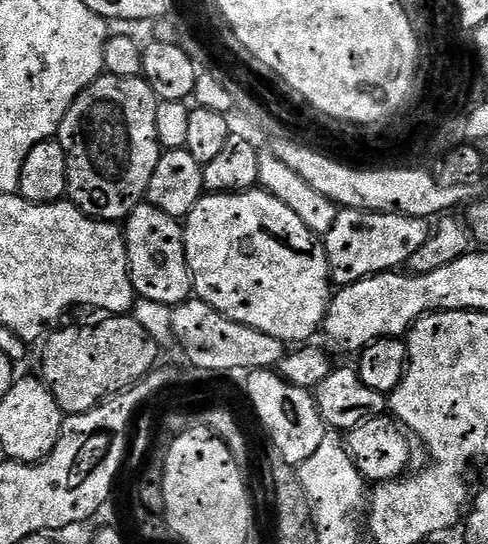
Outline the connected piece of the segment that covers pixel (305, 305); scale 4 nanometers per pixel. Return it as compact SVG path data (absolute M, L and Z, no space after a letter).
M262 188L244 190L242 194L208 193L206 196L200 198L197 205L189 211L185 221L182 223L182 227L185 256L191 269L191 285L193 287L194 297L200 298L205 304L209 304L213 308L217 308L217 312L229 316L229 320L237 320L249 328L257 328L269 336L279 338L285 344L307 344L314 339L311 337L313 337L315 333L317 335L320 333L323 321L327 315L327 308L330 306L333 297L331 265L327 259L327 247L320 241L316 234L303 223L301 216L297 216L297 212L293 212L293 208L289 208L289 204L277 200L277 196L268 194L267 191Z

